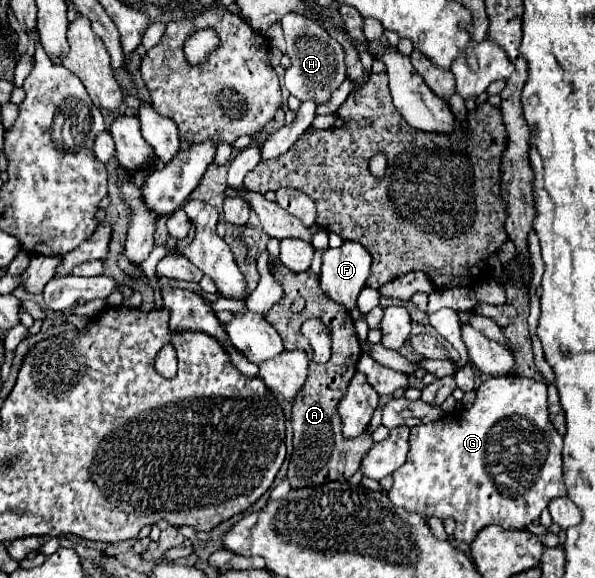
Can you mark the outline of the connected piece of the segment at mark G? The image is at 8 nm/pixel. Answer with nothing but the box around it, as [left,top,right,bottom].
[387,376,567,544]

